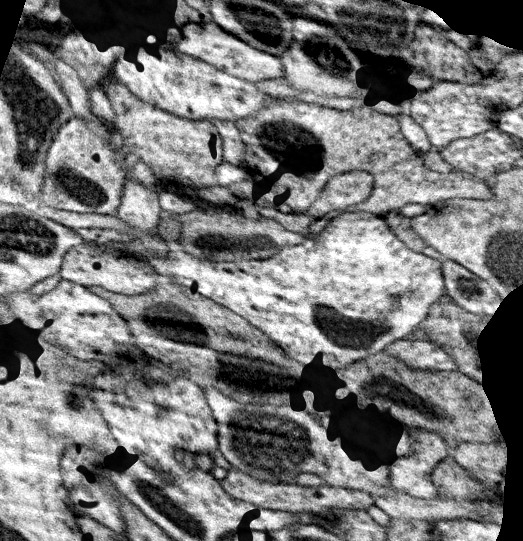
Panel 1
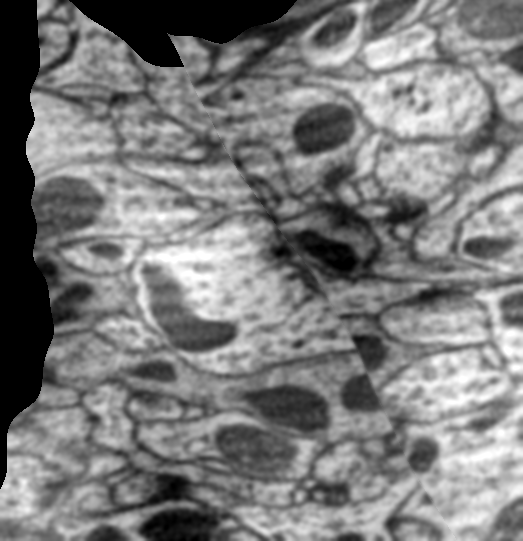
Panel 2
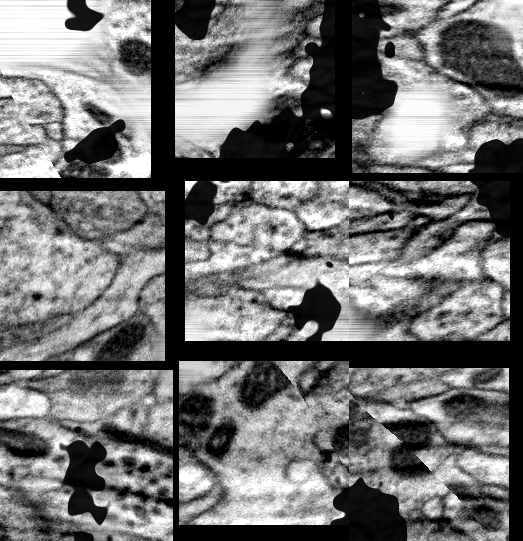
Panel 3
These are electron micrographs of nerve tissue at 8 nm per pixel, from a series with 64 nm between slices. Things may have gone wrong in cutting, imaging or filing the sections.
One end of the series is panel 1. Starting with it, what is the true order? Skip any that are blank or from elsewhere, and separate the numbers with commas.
1, 2, 3

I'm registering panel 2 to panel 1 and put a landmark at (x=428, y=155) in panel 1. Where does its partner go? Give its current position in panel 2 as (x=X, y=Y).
(x=205, y=147)

